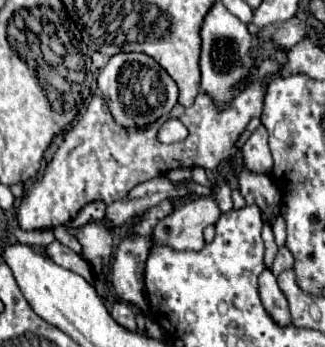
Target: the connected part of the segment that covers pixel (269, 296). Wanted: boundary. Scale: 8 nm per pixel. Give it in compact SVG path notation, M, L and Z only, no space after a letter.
M264 269L262 275L258 277L258 285L260 285L260 299L264 309L270 313L270 317L278 323L278 325L288 325L290 319L290 309L288 309L288 301L282 293L282 289L276 283L276 277L272 275L270 269Z

